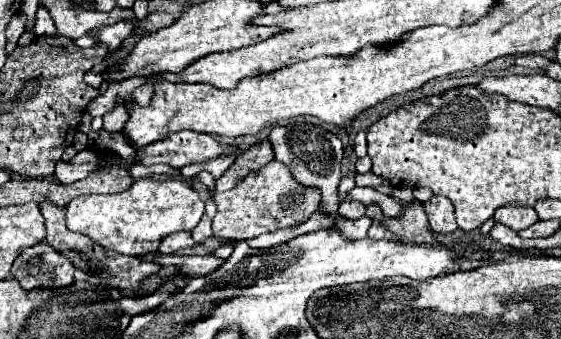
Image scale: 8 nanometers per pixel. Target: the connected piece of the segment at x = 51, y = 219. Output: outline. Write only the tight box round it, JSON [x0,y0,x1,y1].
[40,200,162,292]

